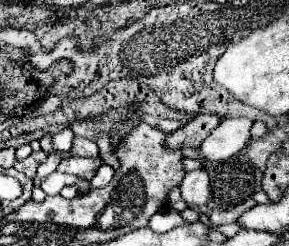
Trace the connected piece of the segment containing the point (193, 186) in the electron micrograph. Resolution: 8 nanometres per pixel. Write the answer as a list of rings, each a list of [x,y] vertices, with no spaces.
[[[192,170],[192,172],[186,172],[182,184],[180,184],[180,190],[182,190],[182,198],[190,204],[190,194],[192,192],[210,192],[210,182],[206,180],[206,170]]]

